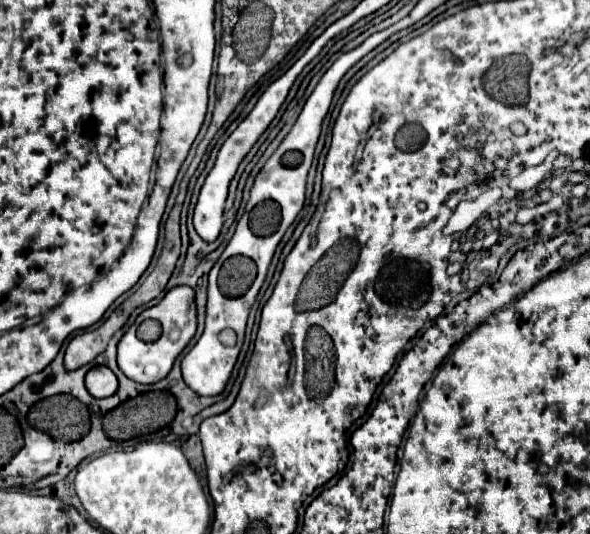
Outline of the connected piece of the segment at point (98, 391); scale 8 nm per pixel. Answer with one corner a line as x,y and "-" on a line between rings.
94,366
86,374
86,390
94,398
108,398
116,392
118,380
108,366

